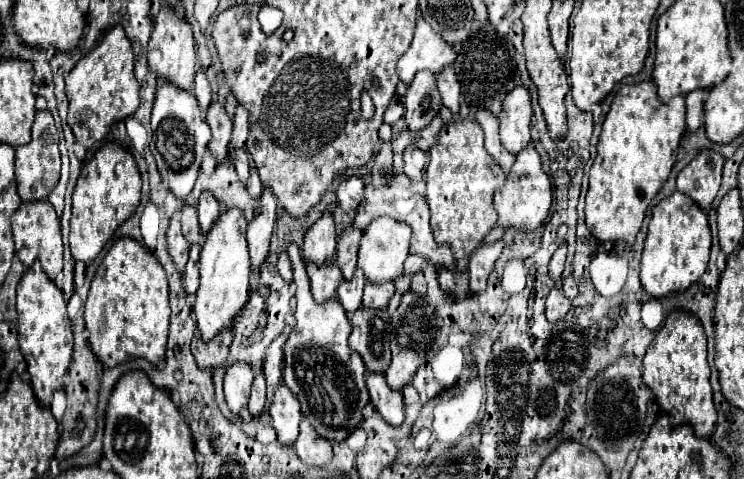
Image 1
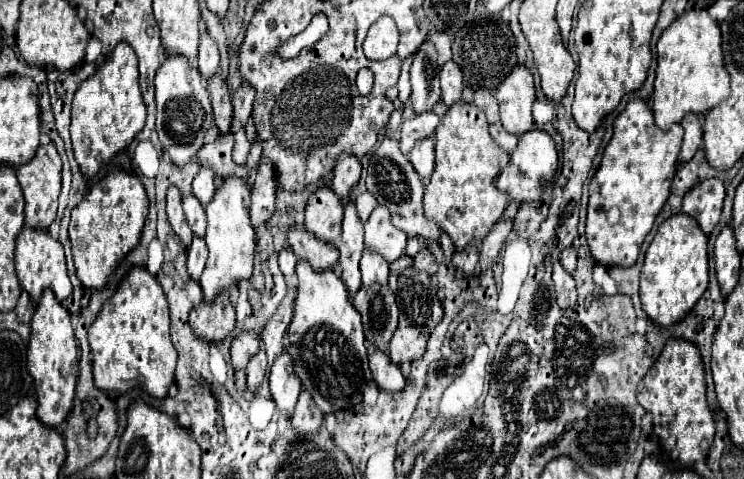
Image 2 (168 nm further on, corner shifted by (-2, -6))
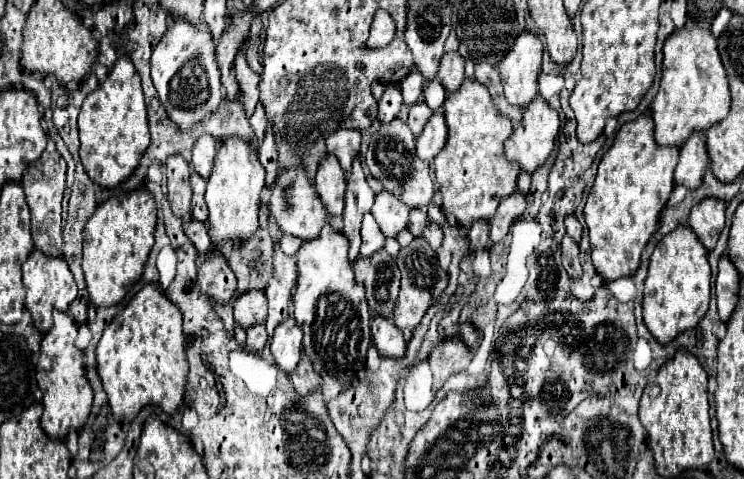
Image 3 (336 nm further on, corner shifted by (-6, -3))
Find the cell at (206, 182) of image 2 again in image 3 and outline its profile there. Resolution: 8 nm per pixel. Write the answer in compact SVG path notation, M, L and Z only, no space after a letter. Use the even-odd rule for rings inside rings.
M202 134L192 146L192 160L190 160L192 170L208 178L210 166L214 166L214 154L216 154L216 140L210 134Z

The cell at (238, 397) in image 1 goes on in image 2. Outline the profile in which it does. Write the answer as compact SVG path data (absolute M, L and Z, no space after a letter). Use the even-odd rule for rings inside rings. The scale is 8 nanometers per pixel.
M250 333L238 335L232 341L232 347L230 347L234 373L238 373L240 369L246 369L248 361L258 353L258 349L260 349L260 339L258 337L250 337Z

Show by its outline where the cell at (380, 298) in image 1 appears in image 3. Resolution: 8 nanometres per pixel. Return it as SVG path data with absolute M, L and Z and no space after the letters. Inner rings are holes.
M368 212L362 220L362 246L360 246L360 254L362 256L370 256L378 250L384 248L384 234L380 232L378 224L374 222L372 214Z

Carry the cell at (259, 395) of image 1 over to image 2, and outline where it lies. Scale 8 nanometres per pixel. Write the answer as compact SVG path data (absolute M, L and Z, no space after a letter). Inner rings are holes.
M260 349L260 353L256 353L256 357L250 359L250 365L246 367L248 389L252 393L256 393L260 389L264 377L266 377L266 353L264 353L264 349Z

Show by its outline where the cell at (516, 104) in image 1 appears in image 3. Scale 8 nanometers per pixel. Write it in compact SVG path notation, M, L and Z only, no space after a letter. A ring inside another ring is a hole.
M520 32L512 48L498 64L504 94L510 104L526 106L538 94L538 72L542 62L542 42L534 32Z

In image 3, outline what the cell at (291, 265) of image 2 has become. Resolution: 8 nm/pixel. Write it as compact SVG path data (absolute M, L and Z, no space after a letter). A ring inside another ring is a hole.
M282 234L282 238L280 238L280 248L290 256L294 256L298 252L300 244L302 244L302 240L298 236L292 236L292 234Z

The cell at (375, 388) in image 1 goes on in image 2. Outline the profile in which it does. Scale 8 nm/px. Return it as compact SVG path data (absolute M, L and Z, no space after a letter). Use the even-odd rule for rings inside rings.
M370 349L370 371L372 371L372 379L380 391L390 393L392 397L396 397L398 393L404 391L406 379L402 377L402 373L396 365L390 365L388 353L378 353L378 349Z

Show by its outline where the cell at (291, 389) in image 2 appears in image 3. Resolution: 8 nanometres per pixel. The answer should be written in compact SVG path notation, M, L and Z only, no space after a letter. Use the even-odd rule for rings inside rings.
M292 316L280 322L272 334L272 354L280 370L290 374L298 364L300 350L302 350L302 330Z

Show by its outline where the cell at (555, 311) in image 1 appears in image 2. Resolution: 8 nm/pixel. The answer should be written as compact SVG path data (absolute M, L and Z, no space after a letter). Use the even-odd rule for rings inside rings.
M554 263L554 287L556 287L556 301L560 309L570 309L576 303L576 283L574 279L562 269L560 263Z

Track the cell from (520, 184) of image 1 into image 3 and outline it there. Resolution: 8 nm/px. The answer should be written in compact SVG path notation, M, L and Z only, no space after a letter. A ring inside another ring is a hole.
M538 94L538 96L524 108L522 120L514 126L514 132L512 132L510 138L504 142L504 146L506 146L506 158L516 160L522 170L534 172L534 170L536 170L540 164L544 164L544 160L550 156L558 132L560 132L558 112Z

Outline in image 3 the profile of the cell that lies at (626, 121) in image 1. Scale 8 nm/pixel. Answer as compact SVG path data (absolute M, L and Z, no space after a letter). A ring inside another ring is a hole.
M650 114L626 122L598 164L594 186L584 206L584 218L590 230L590 256L604 282L632 276L638 270L640 256L650 236L658 228L658 216L674 188L674 168L678 148L660 148L654 142L654 122Z

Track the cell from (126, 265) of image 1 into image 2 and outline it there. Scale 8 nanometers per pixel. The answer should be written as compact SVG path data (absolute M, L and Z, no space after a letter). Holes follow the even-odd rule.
M132 267L126 277L118 283L114 295L102 305L96 321L88 329L88 341L92 349L92 367L94 367L94 383L102 391L128 391L132 387L140 387L154 397L166 397L168 387L174 383L174 367L176 367L176 351L170 341L170 315L168 301L162 285L154 275L150 275L142 267Z

